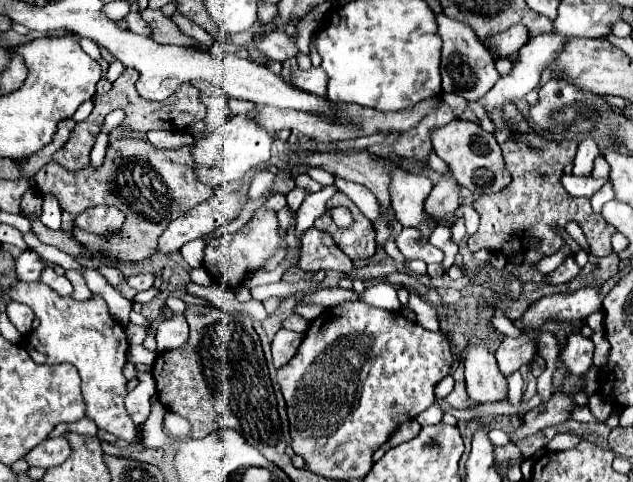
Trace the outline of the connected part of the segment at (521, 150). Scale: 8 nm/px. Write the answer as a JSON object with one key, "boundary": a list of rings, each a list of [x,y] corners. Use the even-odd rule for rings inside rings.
{"boundary":[[[507,105],[503,109],[503,115],[499,115],[499,119],[493,119],[493,123],[497,127],[495,137],[503,149],[503,157],[507,169],[513,175],[513,181],[503,191],[495,195],[483,195],[473,203],[475,211],[481,217],[481,225],[477,233],[469,237],[469,249],[471,251],[487,249],[491,253],[513,255],[513,253],[529,251],[531,249],[529,237],[537,237],[539,245],[535,249],[545,255],[553,255],[565,243],[555,233],[553,227],[555,225],[565,227],[567,221],[575,219],[585,233],[591,255],[595,257],[611,255],[613,253],[611,237],[615,235],[617,229],[609,225],[601,215],[593,213],[587,197],[573,197],[561,185],[563,167],[573,163],[573,157],[577,153],[577,143],[575,141],[557,143],[533,133],[533,129],[525,121],[525,117],[521,117],[515,105]],[[529,145],[537,147],[537,151],[531,151]]]}

